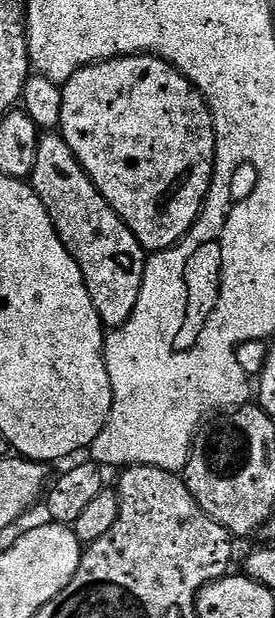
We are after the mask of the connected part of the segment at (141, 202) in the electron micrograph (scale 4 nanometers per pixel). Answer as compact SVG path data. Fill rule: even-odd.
M127 54L125 58L107 58L105 62L93 62L76 71L62 86L63 108L60 133L62 139L72 148L76 160L84 168L84 172L96 184L96 188L108 200L108 204L126 221L126 226L136 236L142 249L147 252L167 250L182 241L184 235L194 227L198 213L206 203L206 193L210 191L210 182L214 178L214 118L206 106L206 101L188 79L175 66L158 58L154 54Z

